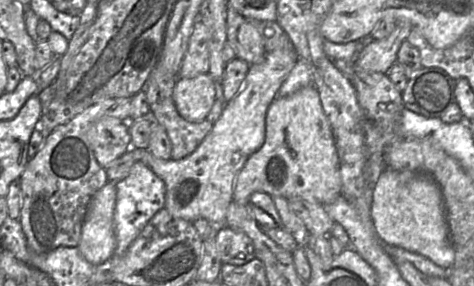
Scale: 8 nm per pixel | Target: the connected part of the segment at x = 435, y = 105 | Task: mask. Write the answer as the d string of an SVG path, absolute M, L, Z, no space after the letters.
M437 67L417 70L402 92L404 106L426 117L441 117L456 101L456 80Z

